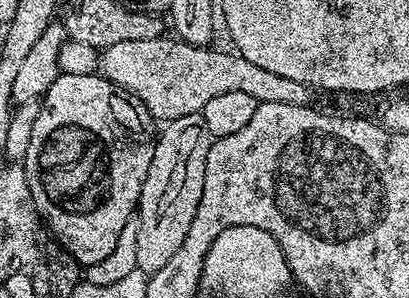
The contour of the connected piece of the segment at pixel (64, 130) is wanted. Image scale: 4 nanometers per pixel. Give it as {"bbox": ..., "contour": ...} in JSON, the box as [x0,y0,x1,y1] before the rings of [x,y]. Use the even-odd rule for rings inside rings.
{"bbox":[22,72,156,267],"contour":[[[100,72],[86,76],[60,74],[43,94],[22,169],[30,196],[48,233],[81,267],[98,265],[105,260],[118,243],[122,228],[134,218],[156,147],[152,125],[154,119],[146,104],[142,104],[138,96],[114,85]]]}

